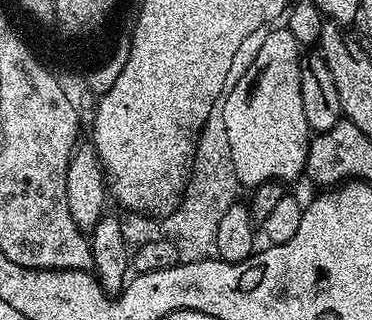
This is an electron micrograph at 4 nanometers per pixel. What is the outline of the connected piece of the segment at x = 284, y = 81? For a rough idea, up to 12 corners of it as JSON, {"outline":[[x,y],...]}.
{"outline":[[261,41],[219,108],[236,182],[308,165],[302,47]]}

